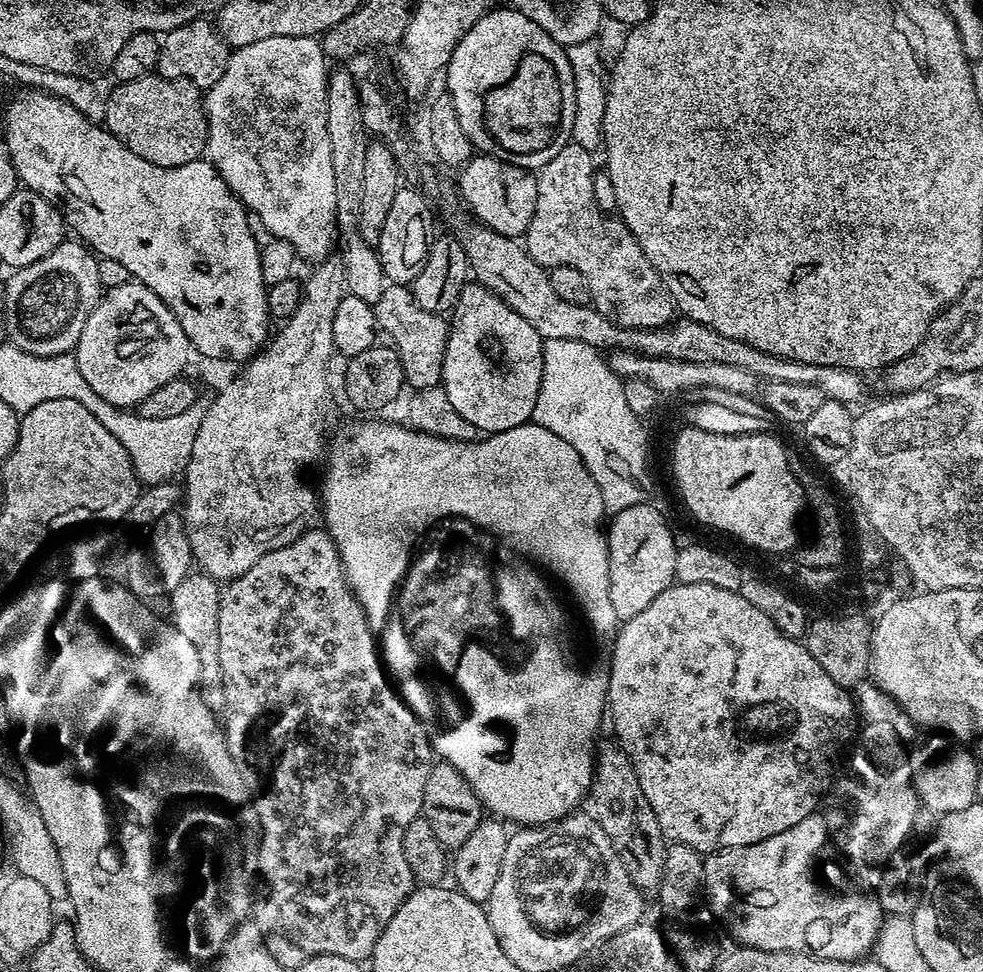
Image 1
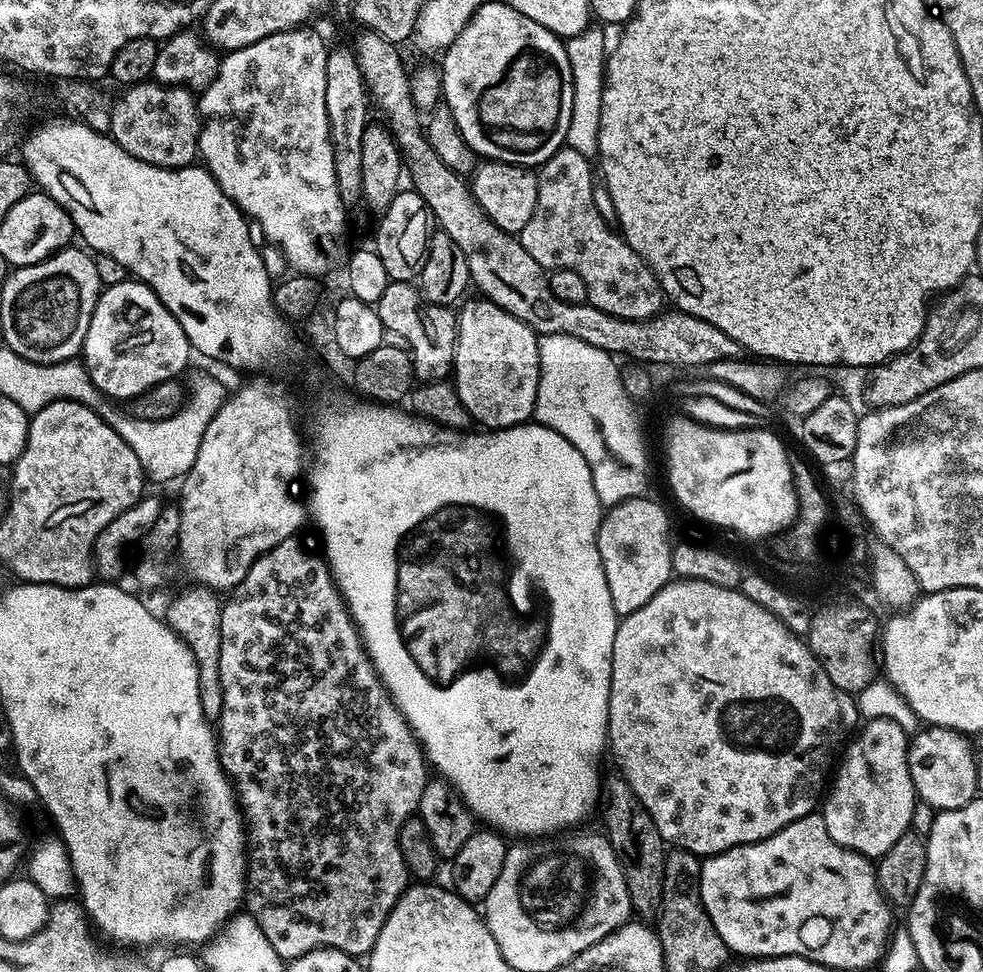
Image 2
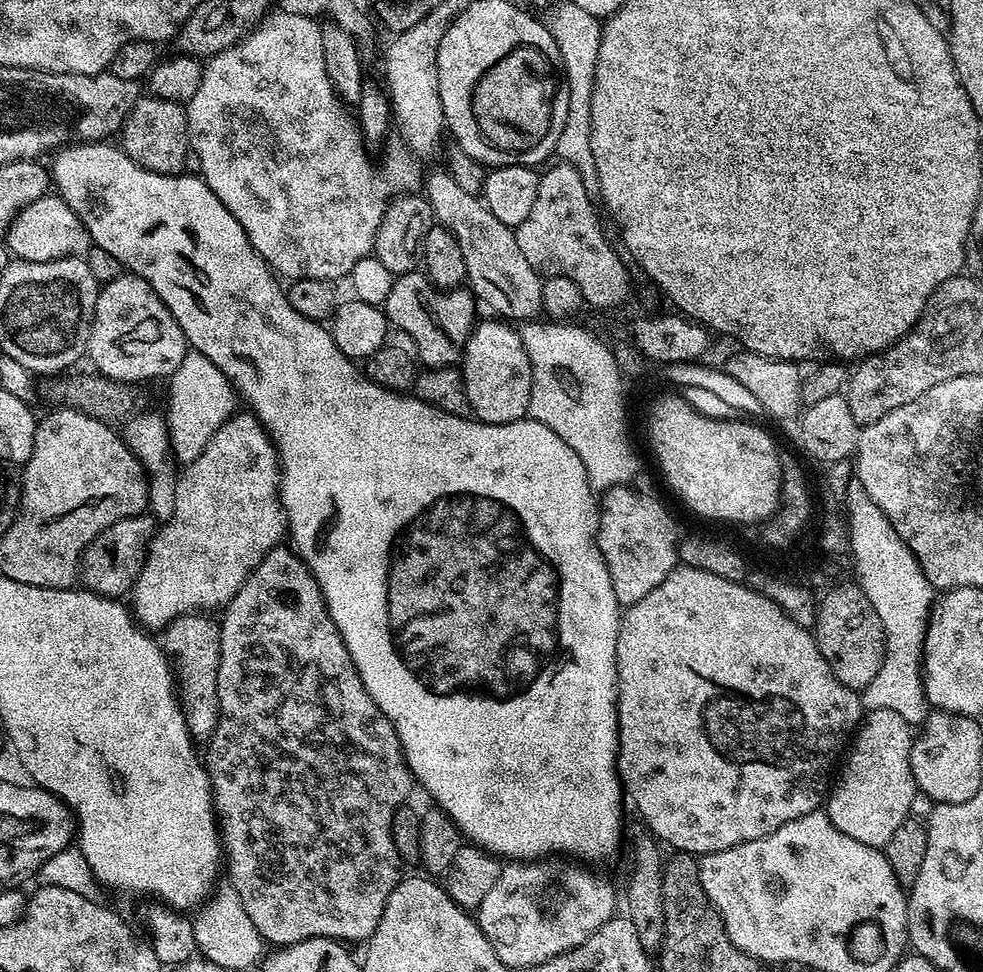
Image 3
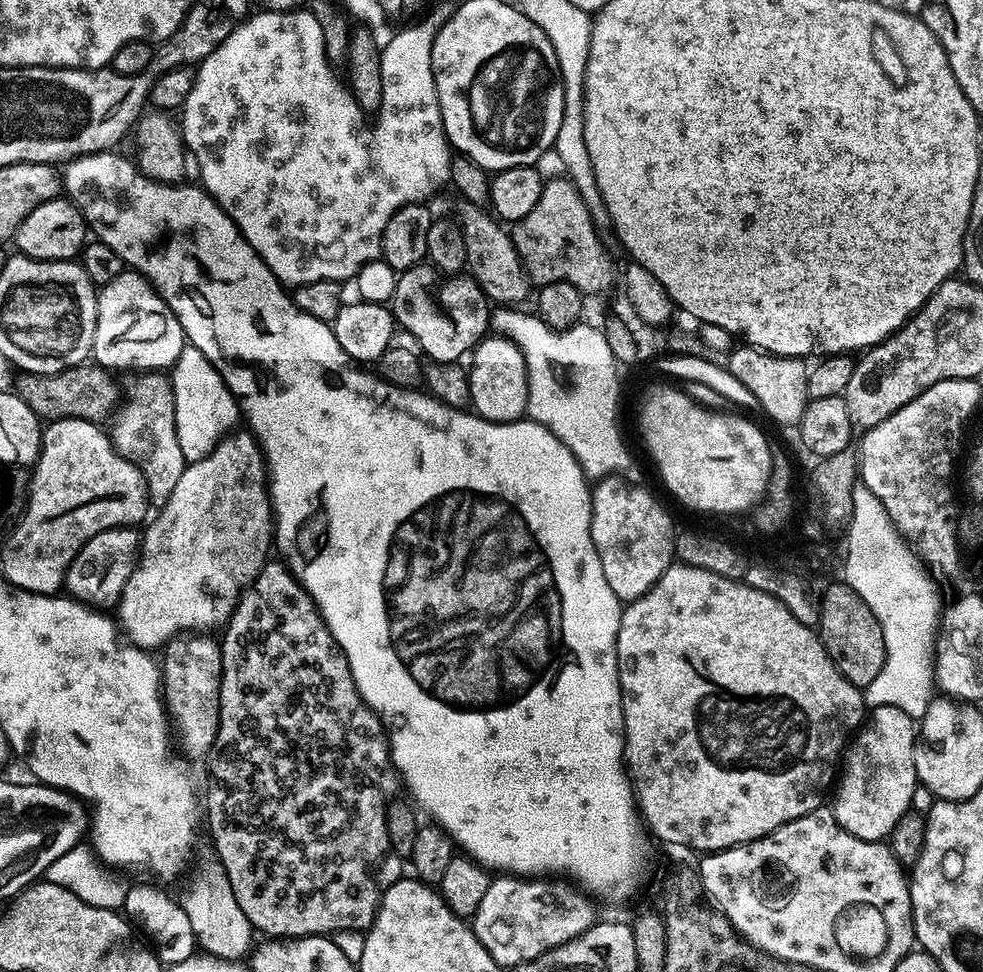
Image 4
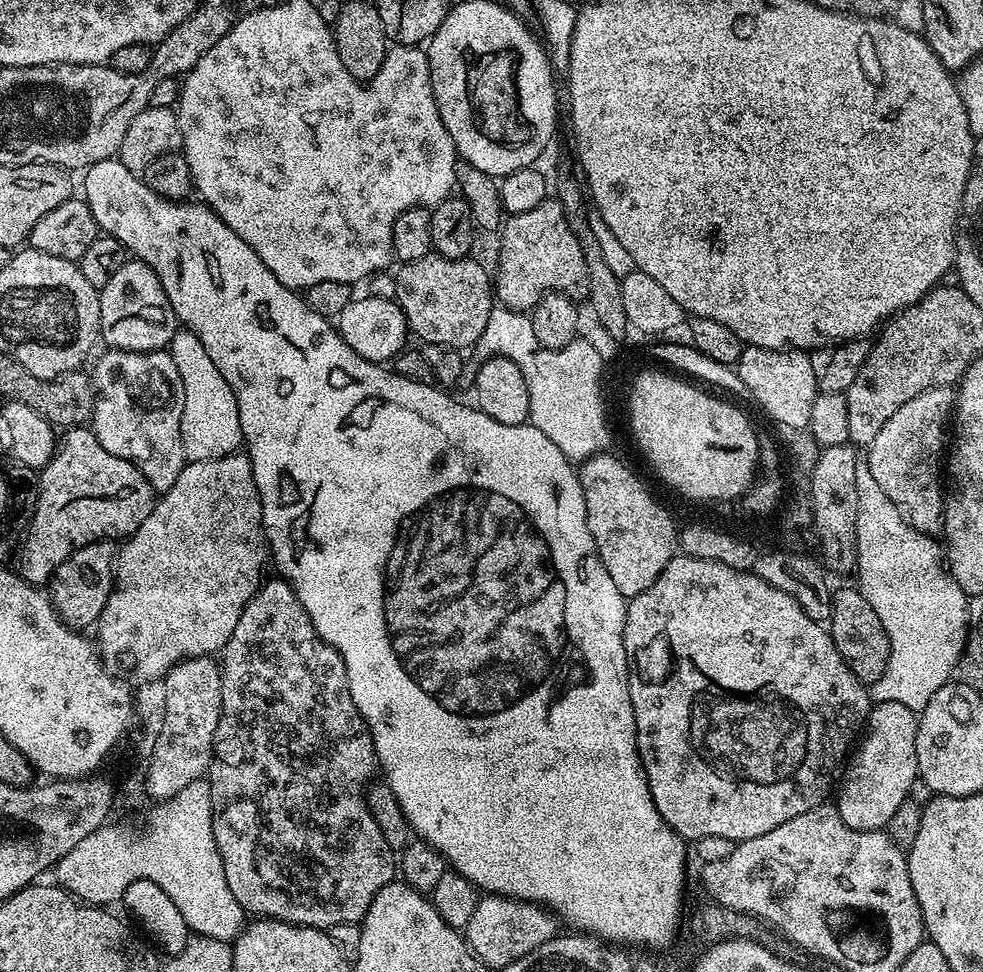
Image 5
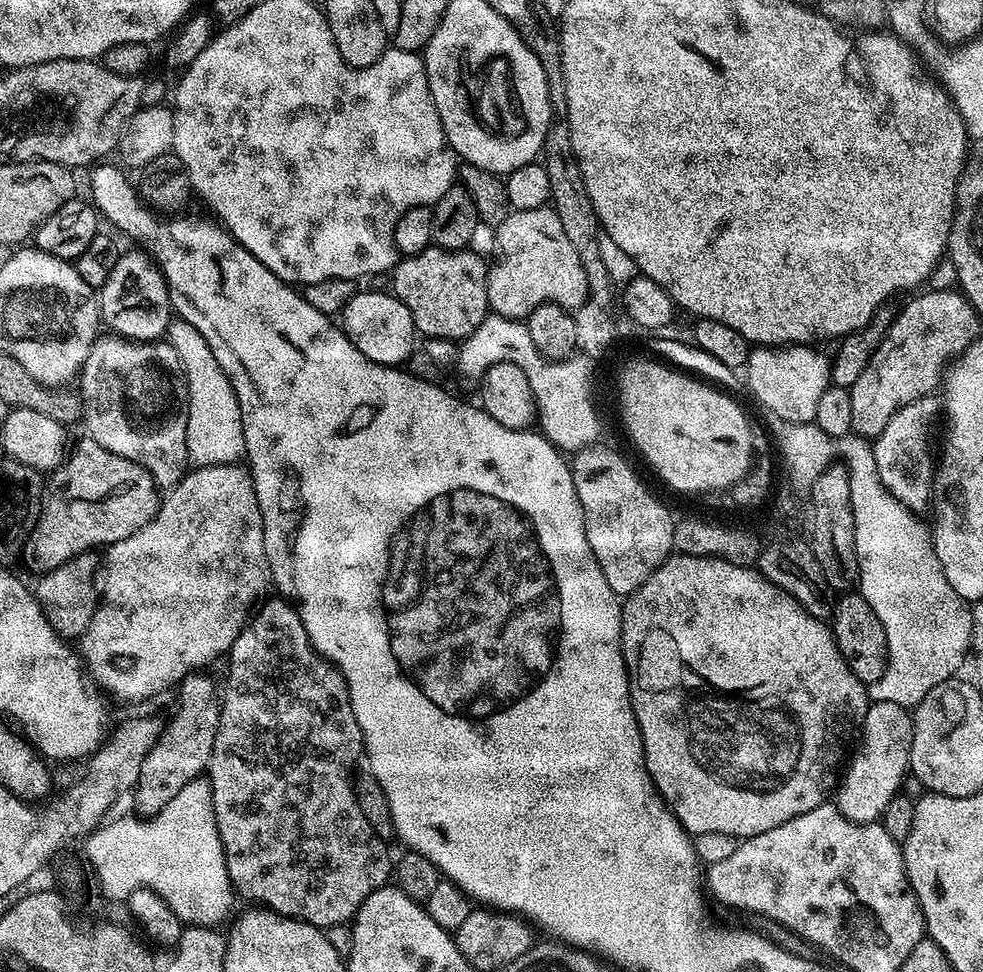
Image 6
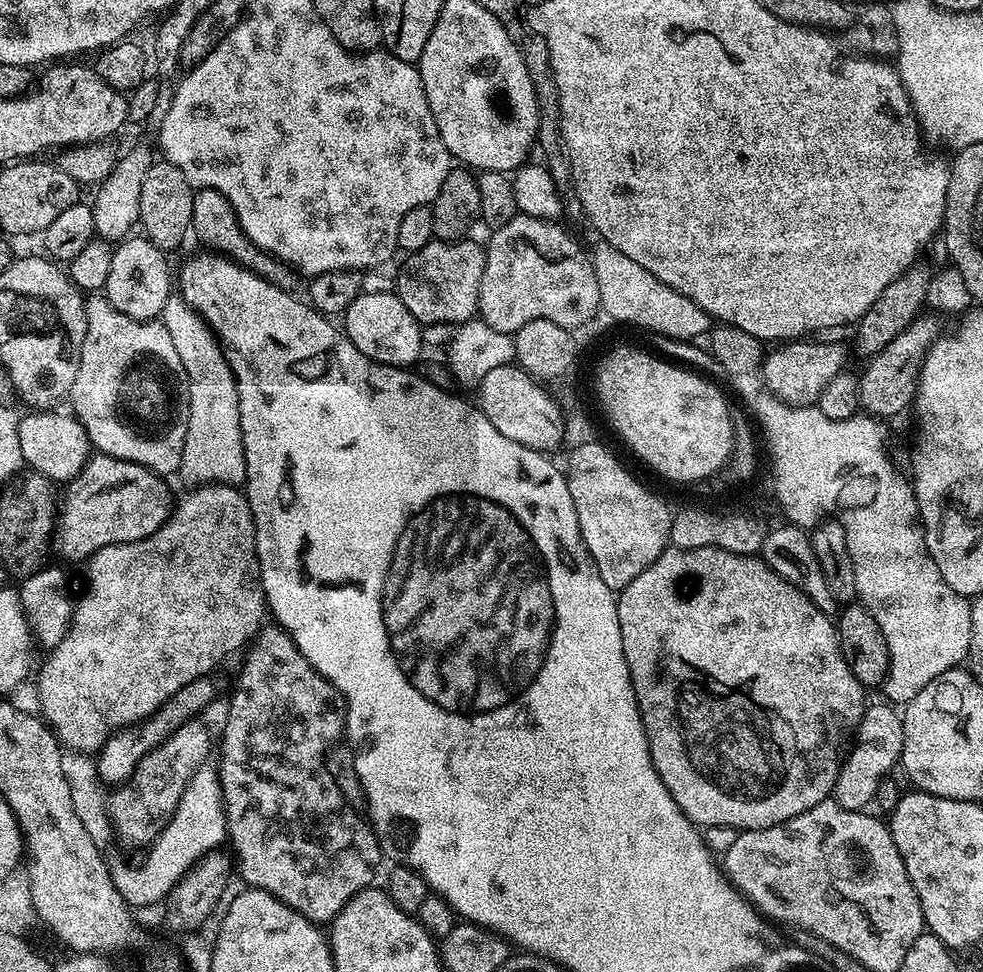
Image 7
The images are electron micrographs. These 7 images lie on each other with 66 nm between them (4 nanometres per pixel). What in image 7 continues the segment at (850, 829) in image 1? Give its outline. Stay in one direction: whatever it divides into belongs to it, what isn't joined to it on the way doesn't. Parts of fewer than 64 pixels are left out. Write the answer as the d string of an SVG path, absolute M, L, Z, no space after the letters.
M871 703L865 709L853 746L841 763L834 799L846 810L859 812L867 809L867 804L876 800L876 792L881 782L893 775L892 767L897 767L900 761L901 750L904 748L903 717L893 705L883 703Z

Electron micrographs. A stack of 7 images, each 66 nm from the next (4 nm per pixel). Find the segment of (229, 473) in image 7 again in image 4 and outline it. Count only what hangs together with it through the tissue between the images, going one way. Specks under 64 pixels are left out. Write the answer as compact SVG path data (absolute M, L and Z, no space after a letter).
M185 343L182 354L178 354L170 369L170 379L174 390L174 422L178 446L182 446L185 461L193 464L206 458L206 454L213 452L220 441L237 427L241 419L240 405L210 358L206 358L202 350L190 343Z

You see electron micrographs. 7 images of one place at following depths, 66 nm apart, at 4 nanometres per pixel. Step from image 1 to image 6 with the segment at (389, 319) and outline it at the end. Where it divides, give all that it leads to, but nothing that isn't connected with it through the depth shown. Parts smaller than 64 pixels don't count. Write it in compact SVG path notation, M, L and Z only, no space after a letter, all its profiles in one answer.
M429 246L413 256L405 256L397 263L390 273L391 291L410 310L412 321L421 337L446 338L447 340L462 341L467 338L483 320L490 315L488 307L488 270L487 259L483 260L473 250L455 252L449 248Z

